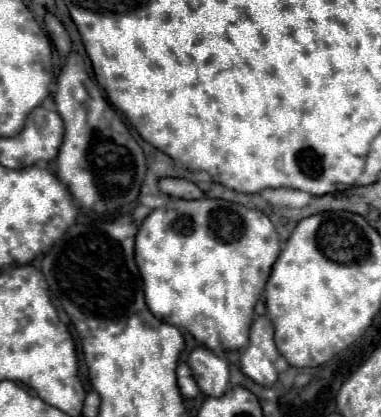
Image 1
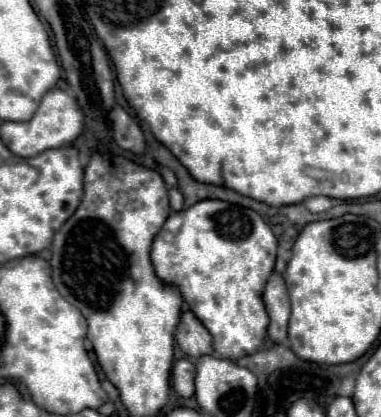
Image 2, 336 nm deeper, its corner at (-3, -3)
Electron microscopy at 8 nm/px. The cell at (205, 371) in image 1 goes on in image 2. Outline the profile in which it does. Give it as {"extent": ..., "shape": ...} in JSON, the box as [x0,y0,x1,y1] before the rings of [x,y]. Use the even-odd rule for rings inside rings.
{"extent":[176,311,212,359],"shape":[[[192,311],[182,313],[176,329],[176,343],[190,359],[198,359],[198,355],[212,355],[212,335]]]}

